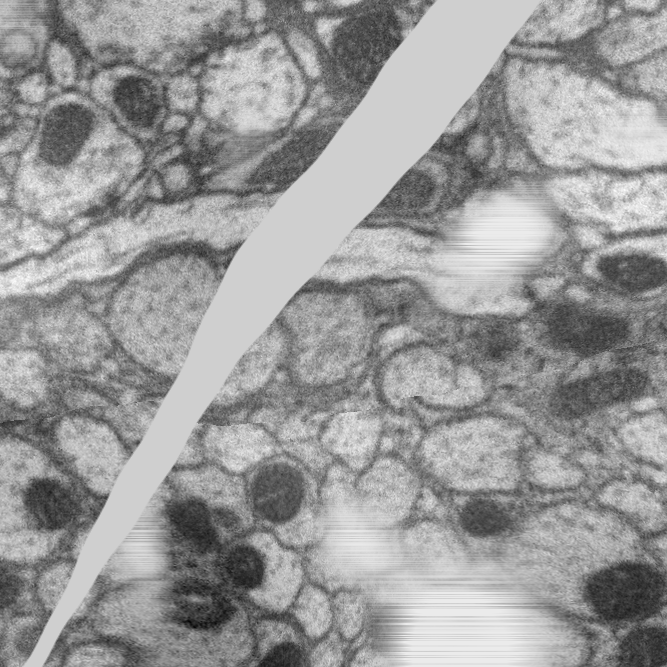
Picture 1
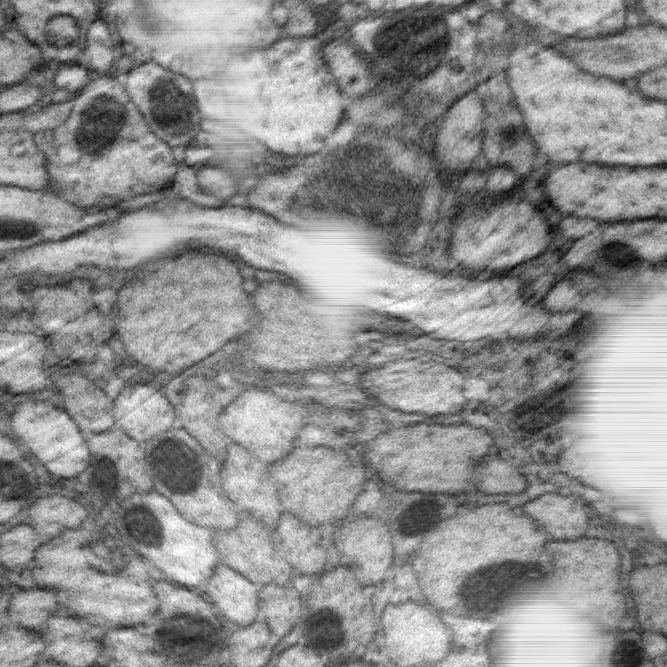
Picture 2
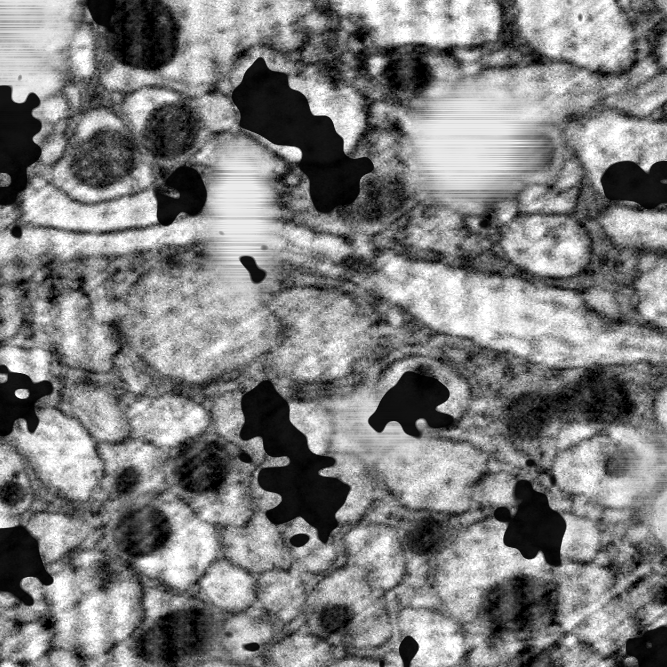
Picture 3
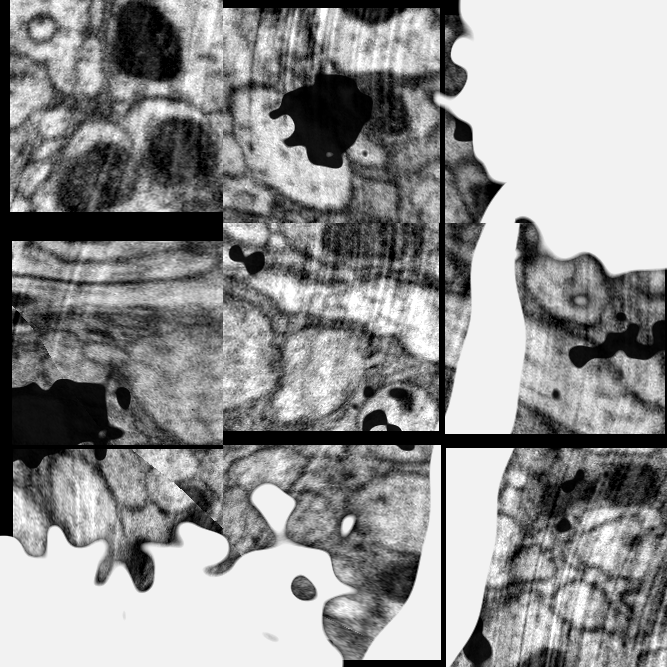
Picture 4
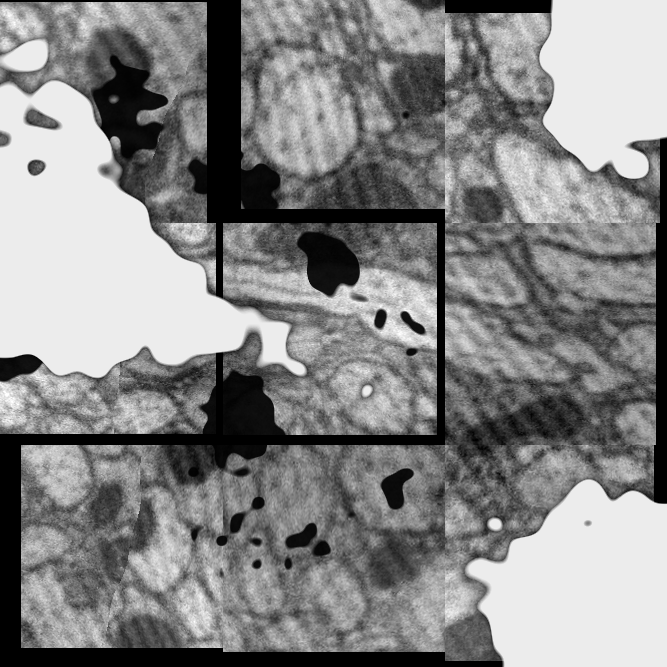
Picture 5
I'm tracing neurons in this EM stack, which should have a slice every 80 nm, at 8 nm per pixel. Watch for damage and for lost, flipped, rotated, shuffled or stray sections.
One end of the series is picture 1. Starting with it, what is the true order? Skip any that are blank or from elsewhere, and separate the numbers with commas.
1, 2, 5, 4, 3

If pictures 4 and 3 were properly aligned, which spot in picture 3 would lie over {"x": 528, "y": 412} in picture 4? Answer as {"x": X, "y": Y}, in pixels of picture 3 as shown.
{"x": 489, "y": 352}

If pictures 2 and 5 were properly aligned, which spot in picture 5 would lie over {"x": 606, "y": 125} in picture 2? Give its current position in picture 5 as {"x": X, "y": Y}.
{"x": 580, "y": 217}

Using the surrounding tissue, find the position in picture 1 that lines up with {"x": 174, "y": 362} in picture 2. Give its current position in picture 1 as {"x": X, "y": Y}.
{"x": 230, "y": 394}

